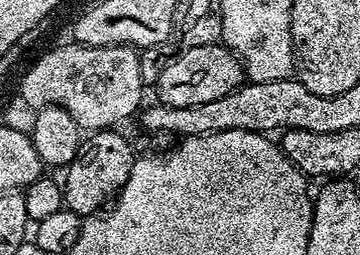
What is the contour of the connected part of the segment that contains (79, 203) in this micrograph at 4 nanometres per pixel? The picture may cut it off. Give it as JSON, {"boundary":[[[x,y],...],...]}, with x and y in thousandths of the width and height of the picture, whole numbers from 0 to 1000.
{"boundary":[[[325,510],[244,522],[228,545],[208,620],[175,675],[181,686],[181,706],[175,702],[178,812],[194,816],[206,839],[228,855],[278,835],[353,714],[372,624],[375,592],[369,596],[367,573],[358,569],[356,541],[333,533]]]}

